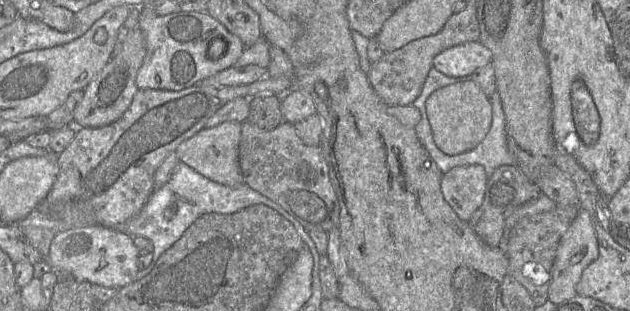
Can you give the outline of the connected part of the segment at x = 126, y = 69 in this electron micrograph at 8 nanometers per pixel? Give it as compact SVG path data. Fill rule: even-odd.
M139 27L121 30L120 39L112 56L101 72L83 89L83 97L73 112L73 124L77 128L97 128L119 119L130 106L139 90L135 84L138 70L146 55L146 42Z

